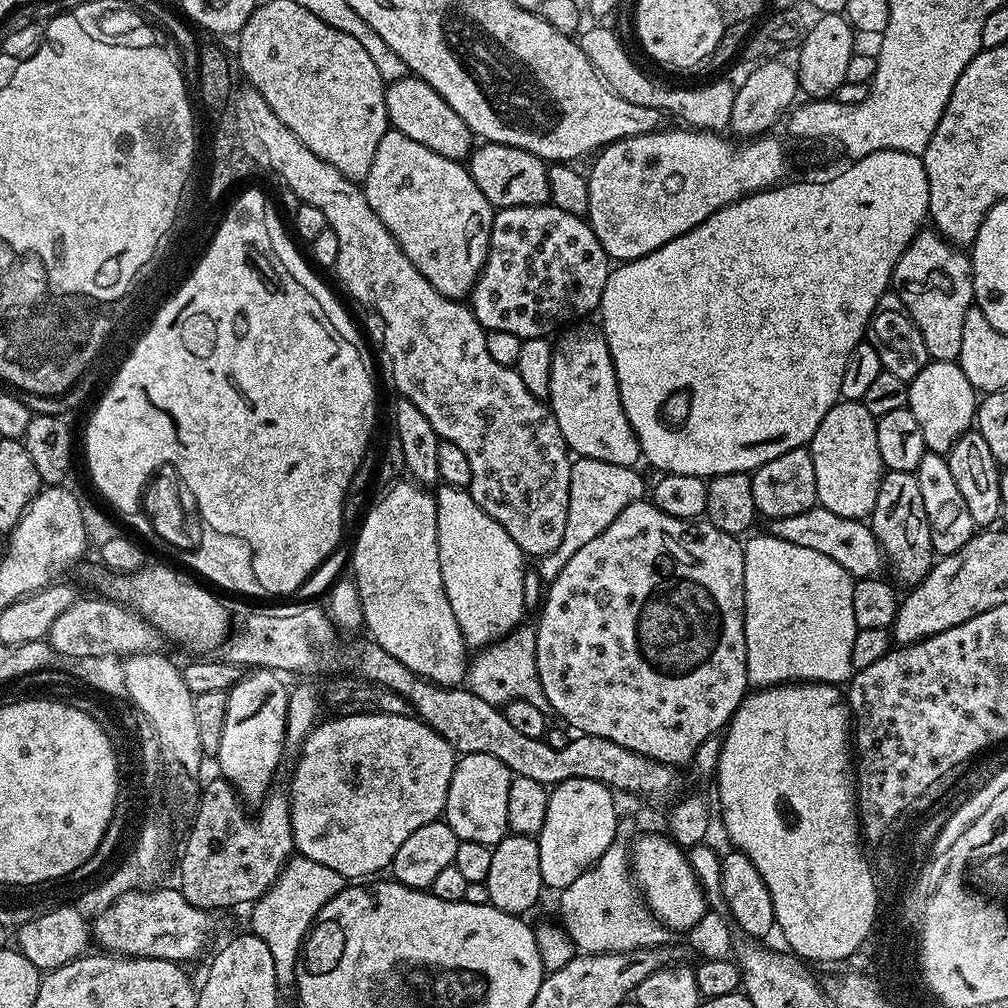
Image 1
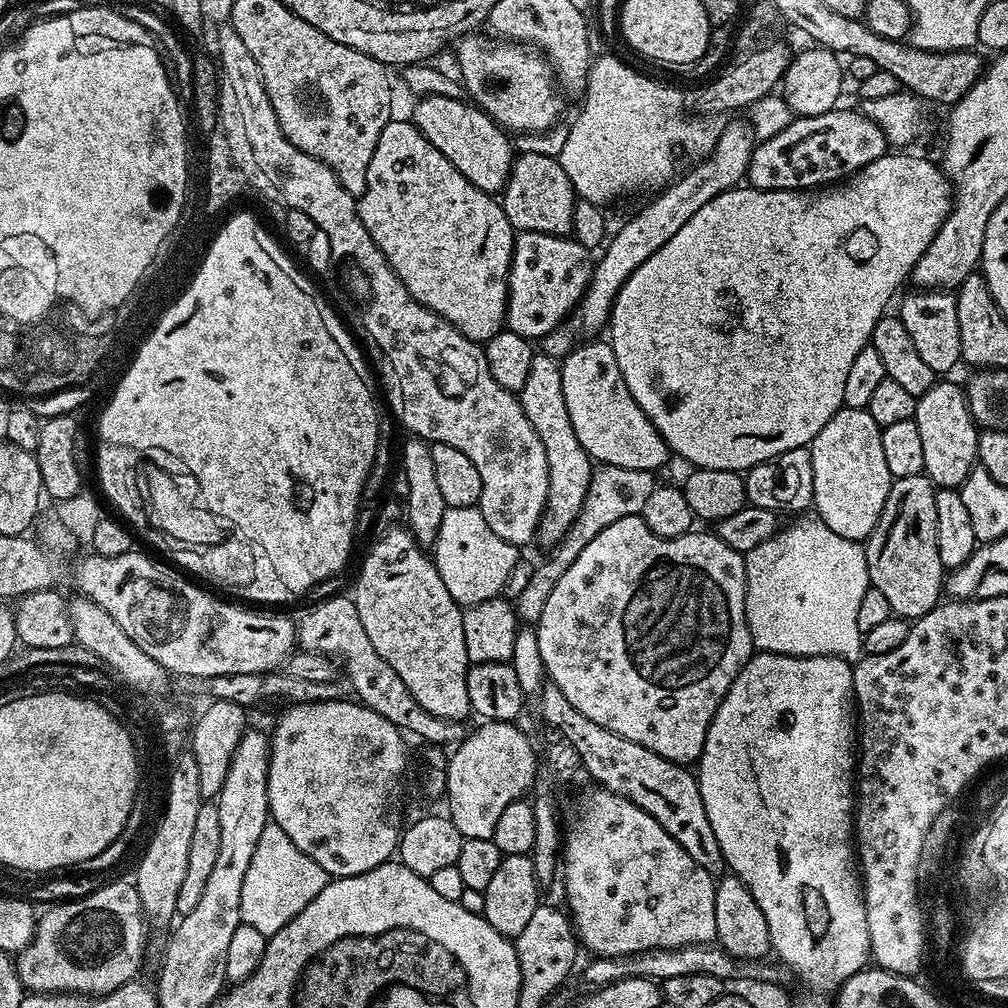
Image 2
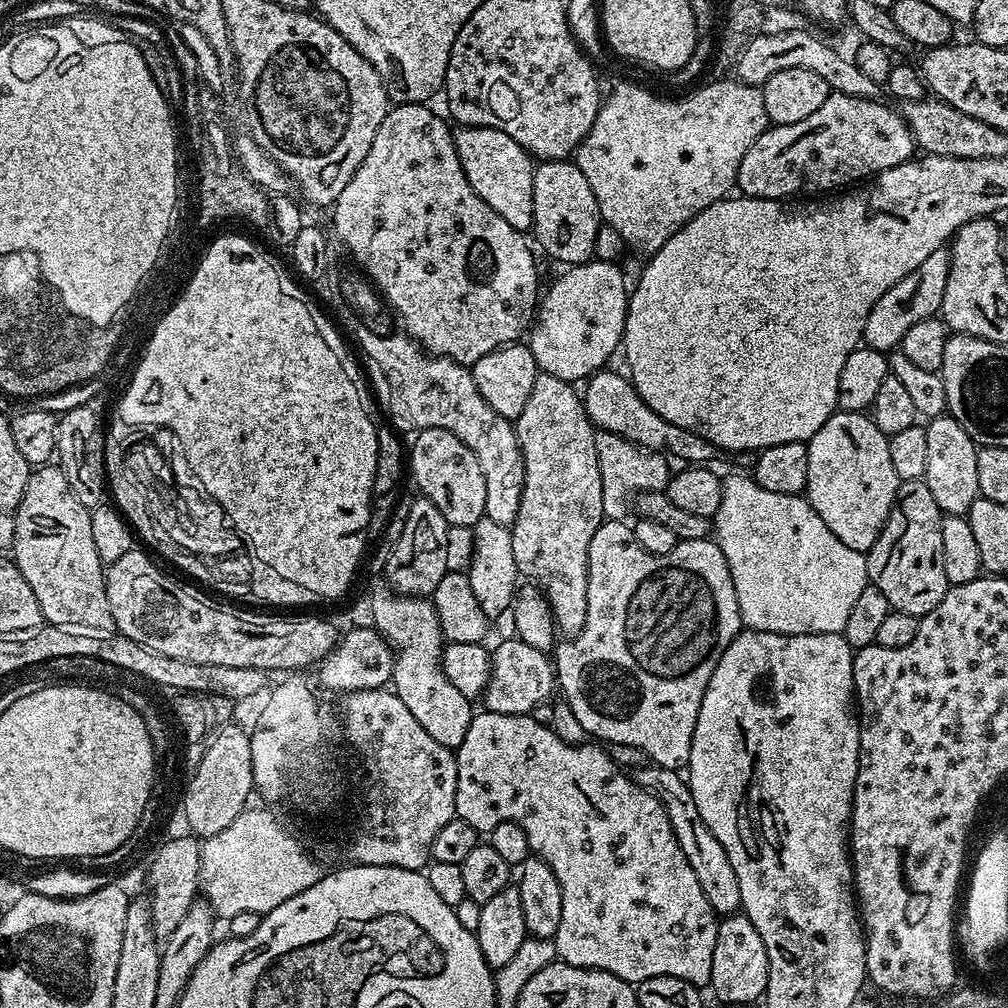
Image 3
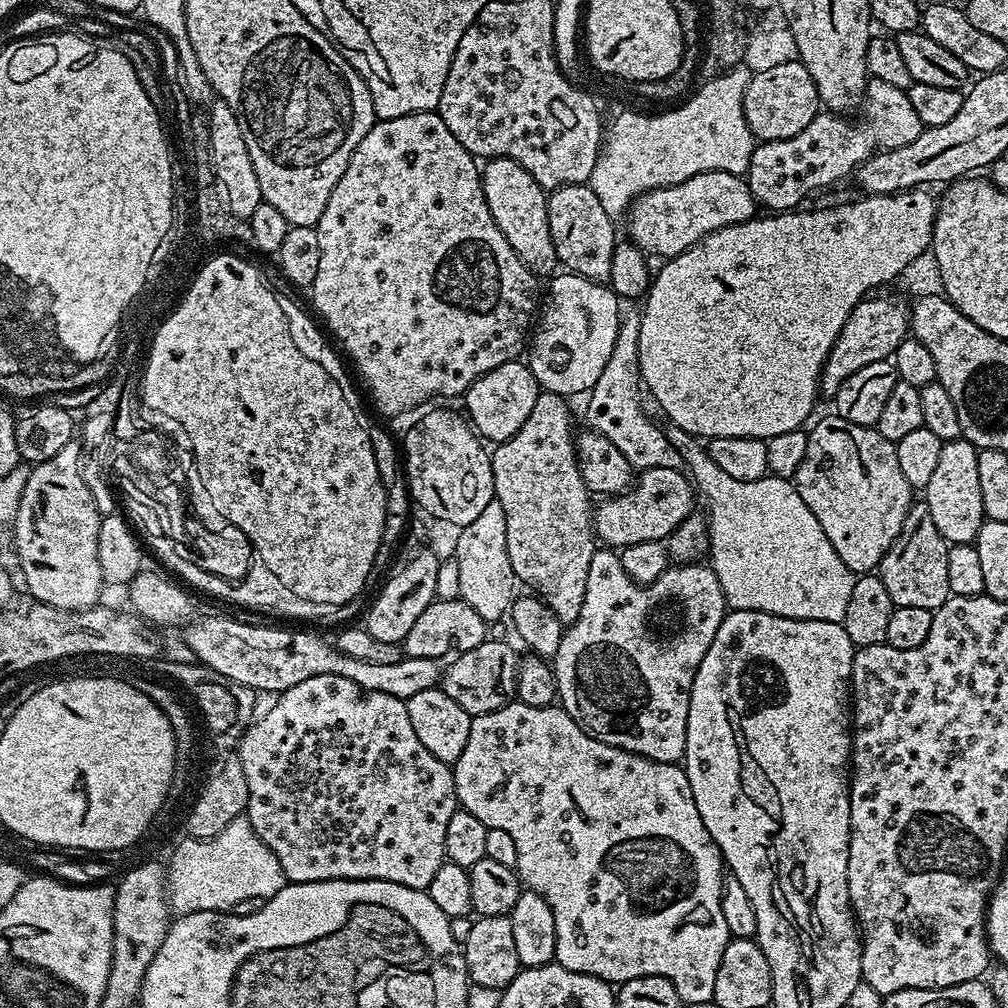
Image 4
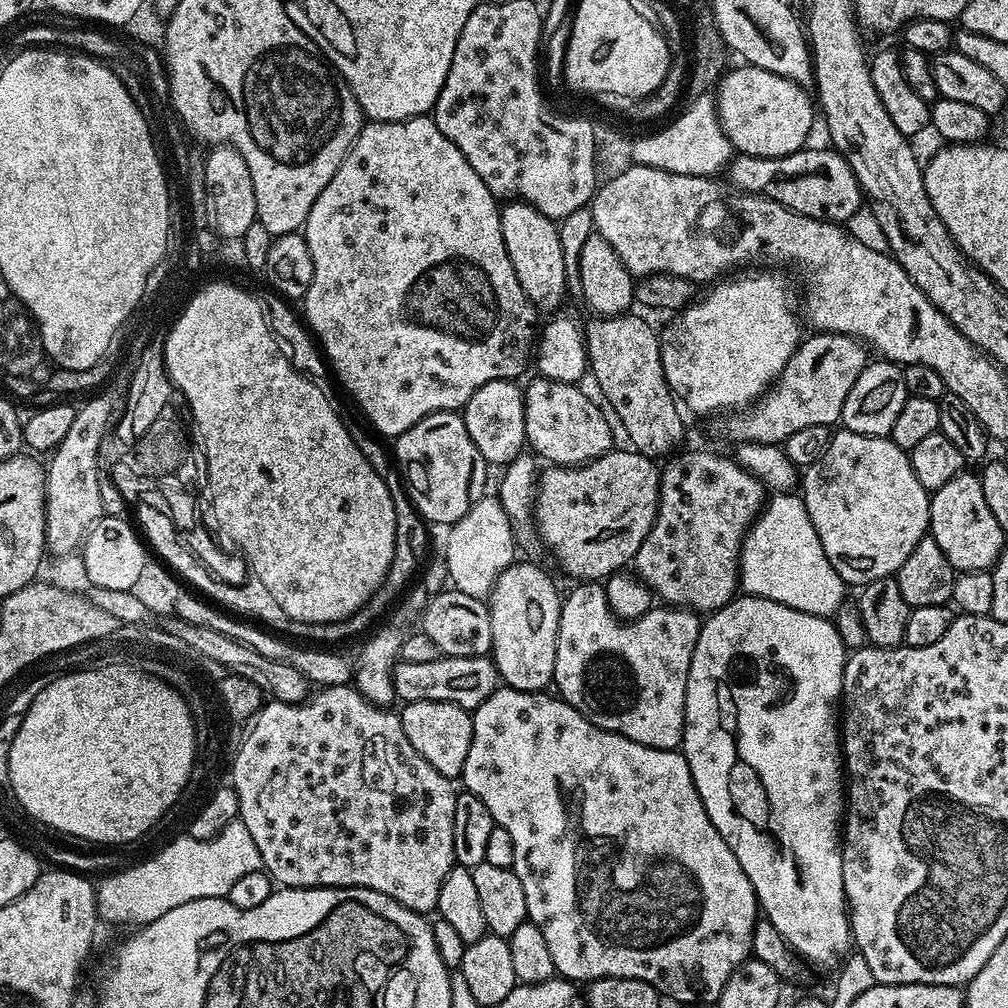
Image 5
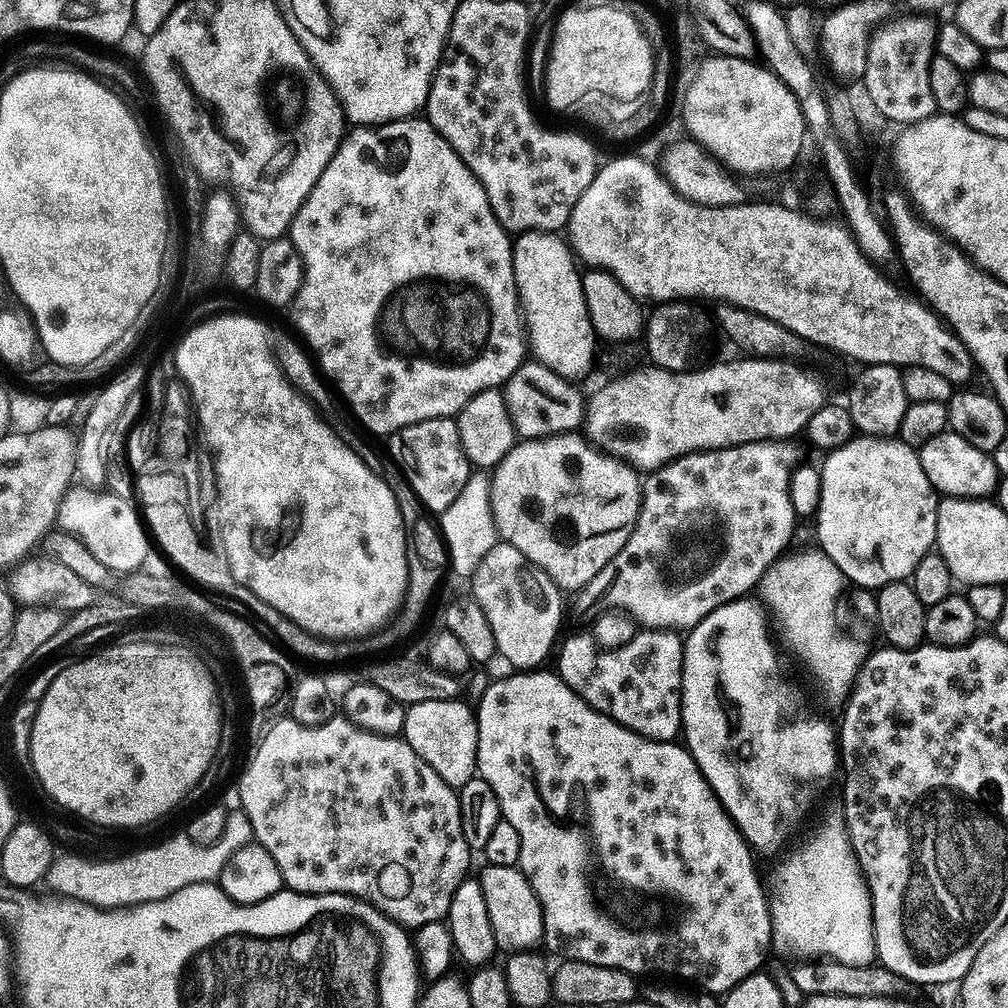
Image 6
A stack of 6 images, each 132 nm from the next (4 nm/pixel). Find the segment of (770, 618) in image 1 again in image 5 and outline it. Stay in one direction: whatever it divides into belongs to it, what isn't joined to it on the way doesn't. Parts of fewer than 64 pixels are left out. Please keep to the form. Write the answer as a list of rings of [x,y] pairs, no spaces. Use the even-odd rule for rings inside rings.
[[[772,494],[767,497],[740,547],[739,587],[749,596],[770,598],[806,614],[835,617],[844,600],[846,585],[838,570],[830,566],[818,530],[814,530],[814,522],[810,522],[810,514],[799,495]]]

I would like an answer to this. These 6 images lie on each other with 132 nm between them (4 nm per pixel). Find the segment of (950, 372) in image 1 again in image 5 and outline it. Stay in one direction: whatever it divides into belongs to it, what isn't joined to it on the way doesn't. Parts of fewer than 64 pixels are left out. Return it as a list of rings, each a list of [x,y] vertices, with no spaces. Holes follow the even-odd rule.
[[[975,471],[959,472],[957,476],[950,478],[950,482],[946,482],[946,486],[931,493],[928,526],[931,540],[938,542],[942,554],[946,554],[946,558],[957,573],[991,569],[998,554],[1006,546],[1006,533],[1002,530],[1002,526],[998,526],[990,506],[986,506],[982,482]]]

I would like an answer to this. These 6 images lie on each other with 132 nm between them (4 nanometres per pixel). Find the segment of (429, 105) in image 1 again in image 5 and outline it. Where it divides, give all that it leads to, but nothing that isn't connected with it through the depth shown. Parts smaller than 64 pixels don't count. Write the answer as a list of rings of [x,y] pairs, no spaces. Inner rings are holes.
[[[519,198],[501,207],[500,221],[502,238],[506,242],[514,274],[518,274],[518,282],[528,299],[541,309],[558,307],[568,288],[568,268],[564,265],[564,244],[556,229],[559,228],[557,221],[546,218],[546,214],[539,212],[533,204],[527,204]]]

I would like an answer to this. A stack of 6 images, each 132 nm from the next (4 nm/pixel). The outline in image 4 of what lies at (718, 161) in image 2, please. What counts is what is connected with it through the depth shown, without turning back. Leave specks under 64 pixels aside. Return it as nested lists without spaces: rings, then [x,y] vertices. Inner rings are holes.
[[[567,270],[561,273],[561,276],[553,275],[547,281],[548,293],[545,296],[543,293],[542,296],[542,307],[539,309],[538,319],[530,336],[530,351],[527,353],[529,356],[526,356],[526,363],[543,391],[571,398],[579,392],[581,394],[591,392],[594,382],[598,382],[602,375],[602,370],[606,370],[606,362],[610,362],[610,354],[618,338],[621,301],[607,283],[582,278]]]

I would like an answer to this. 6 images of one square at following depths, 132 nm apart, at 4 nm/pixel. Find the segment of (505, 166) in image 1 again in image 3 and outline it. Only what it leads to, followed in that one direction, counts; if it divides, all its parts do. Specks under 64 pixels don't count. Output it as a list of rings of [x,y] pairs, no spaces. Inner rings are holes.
[[[571,159],[546,160],[534,168],[534,196],[531,235],[535,243],[560,266],[585,264],[594,257],[594,238],[601,226],[598,202],[586,174]]]

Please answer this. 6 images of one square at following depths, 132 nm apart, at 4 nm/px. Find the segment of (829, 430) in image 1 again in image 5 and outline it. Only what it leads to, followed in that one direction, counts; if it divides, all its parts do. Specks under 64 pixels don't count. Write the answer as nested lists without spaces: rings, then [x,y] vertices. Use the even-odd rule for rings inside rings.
[[[847,430],[837,431],[833,435],[826,454],[822,454],[822,458],[818,458],[818,462],[814,462],[808,468],[803,469],[802,488],[803,484],[802,499],[810,514],[810,522],[814,522],[814,530],[818,530],[822,550],[826,550],[826,558],[830,558],[830,566],[834,566],[834,570],[838,570],[838,574],[844,579],[845,585],[863,586],[869,584],[871,580],[893,575],[902,566],[902,562],[906,562],[906,558],[910,558],[910,550],[914,550],[914,546],[918,546],[918,542],[925,539],[926,533],[929,531],[928,505],[930,493],[928,489],[922,486],[922,482],[918,482],[918,474],[914,474],[909,453],[903,452],[887,436],[867,436],[866,434],[854,434]]]

